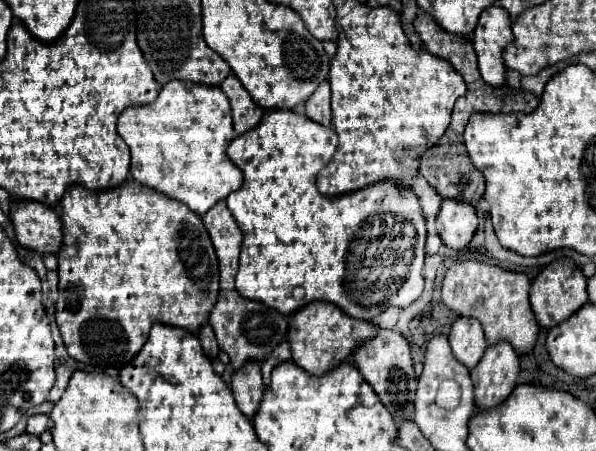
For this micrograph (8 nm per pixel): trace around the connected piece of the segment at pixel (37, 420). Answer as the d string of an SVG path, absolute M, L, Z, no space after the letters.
M32 415L30 419L28 419L28 427L26 427L26 431L30 433L30 435L42 435L46 429L50 429L50 419L48 419L48 415Z

